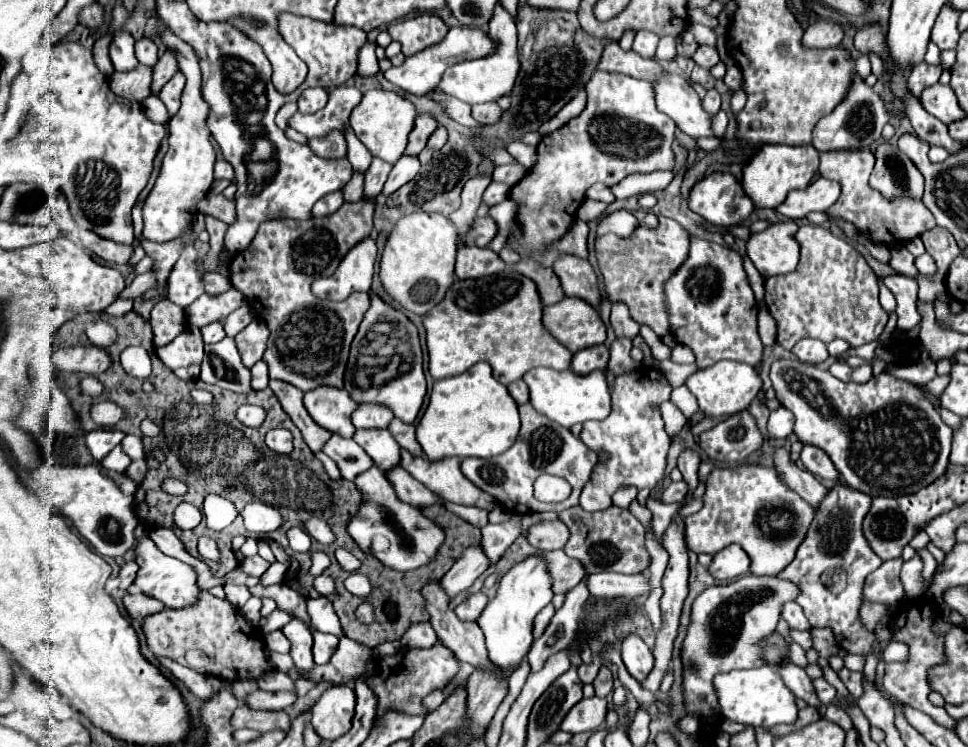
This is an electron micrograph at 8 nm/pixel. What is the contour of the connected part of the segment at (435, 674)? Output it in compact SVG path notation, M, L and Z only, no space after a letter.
M437 642L429 650L401 650L395 656L387 656L377 662L377 674L371 676L367 682L373 688L373 692L379 698L377 706L377 716L383 716L385 710L395 708L405 714L423 714L425 708L421 706L421 700L435 688L443 688L453 674L457 672L457 660L447 650Z

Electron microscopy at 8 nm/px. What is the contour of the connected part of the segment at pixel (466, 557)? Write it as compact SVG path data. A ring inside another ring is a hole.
M479 546L467 548L463 556L453 564L453 568L441 578L441 588L447 594L447 598L453 600L457 594L471 588L477 576L481 576L487 566L489 566L489 560Z

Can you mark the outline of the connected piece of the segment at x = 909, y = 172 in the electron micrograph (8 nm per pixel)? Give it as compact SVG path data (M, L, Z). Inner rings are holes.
M877 144L875 156L875 170L869 178L869 186L873 190L879 190L887 200L901 196L915 200L923 198L923 174L895 144Z

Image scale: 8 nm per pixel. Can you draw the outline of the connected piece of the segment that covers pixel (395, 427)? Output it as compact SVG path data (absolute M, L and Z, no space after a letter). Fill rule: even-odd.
M393 418L391 424L389 424L389 432L401 448L409 450L415 456L423 456L423 450L419 446L419 442L415 440L415 426L413 424L405 424L399 418Z

